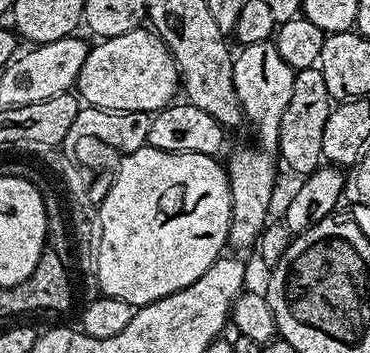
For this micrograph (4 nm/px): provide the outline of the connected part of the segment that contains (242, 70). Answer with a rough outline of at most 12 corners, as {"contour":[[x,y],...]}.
{"contour":[[273,41],[234,55],[236,97],[258,147],[228,162],[229,246],[268,222],[280,117],[295,71]]}

